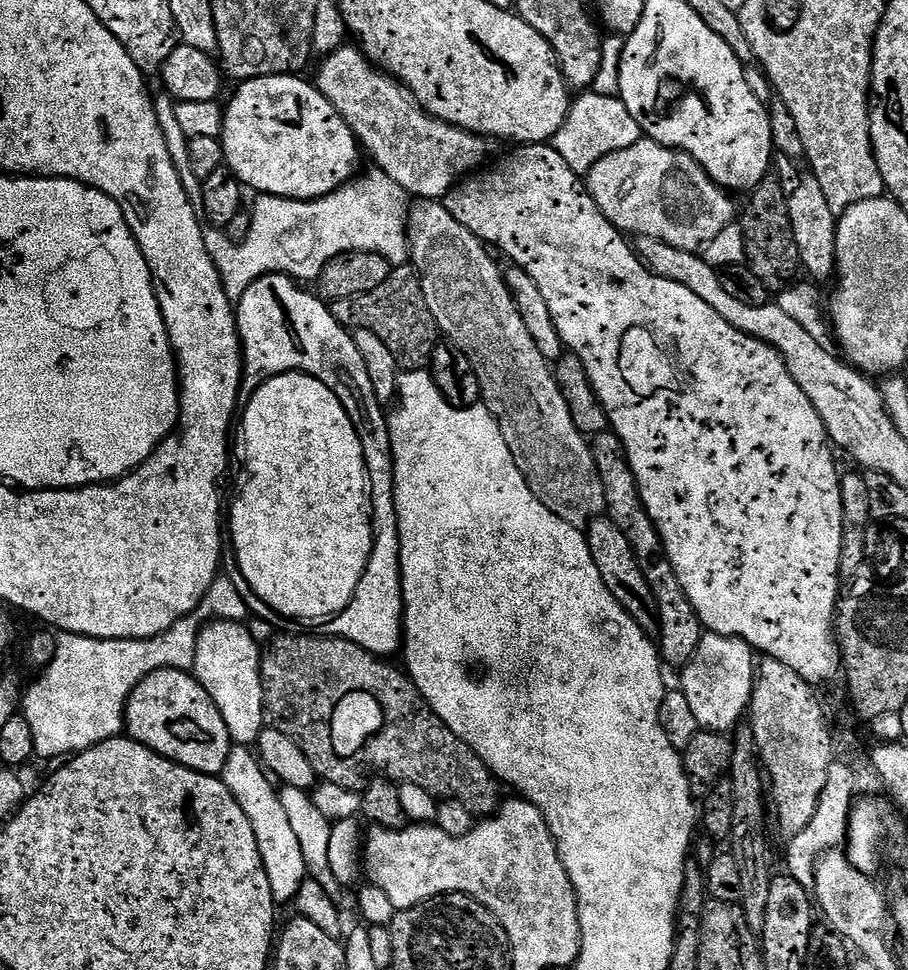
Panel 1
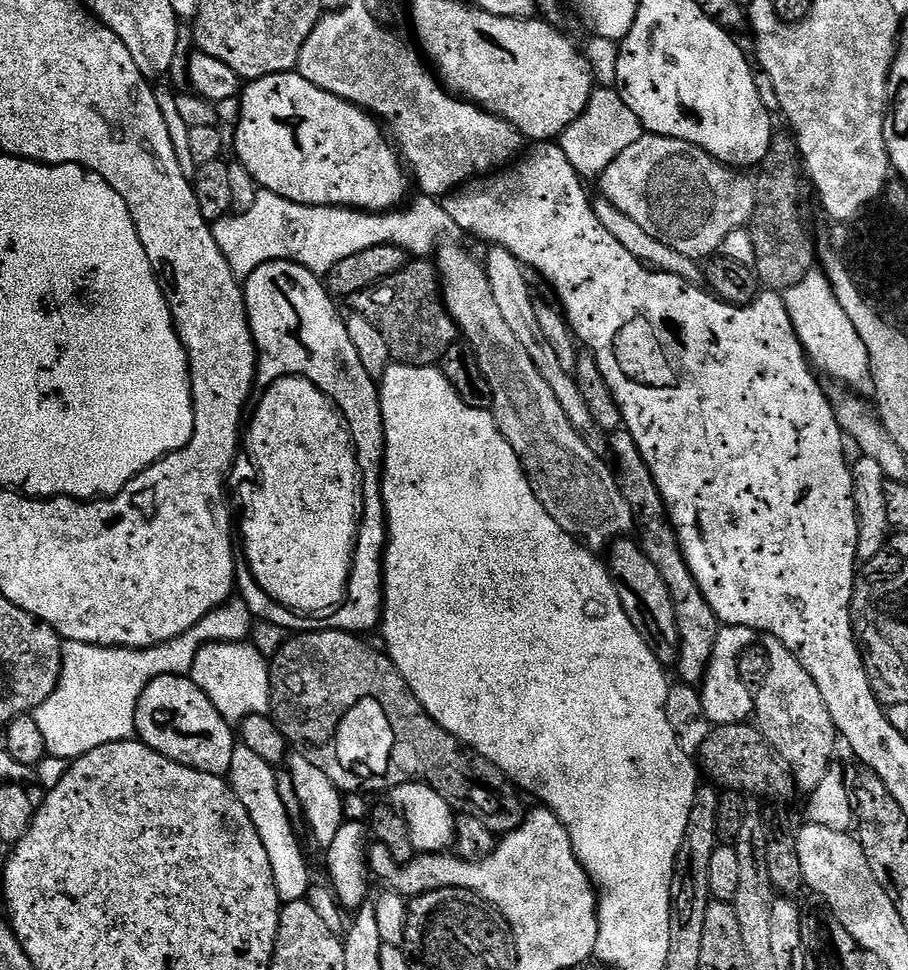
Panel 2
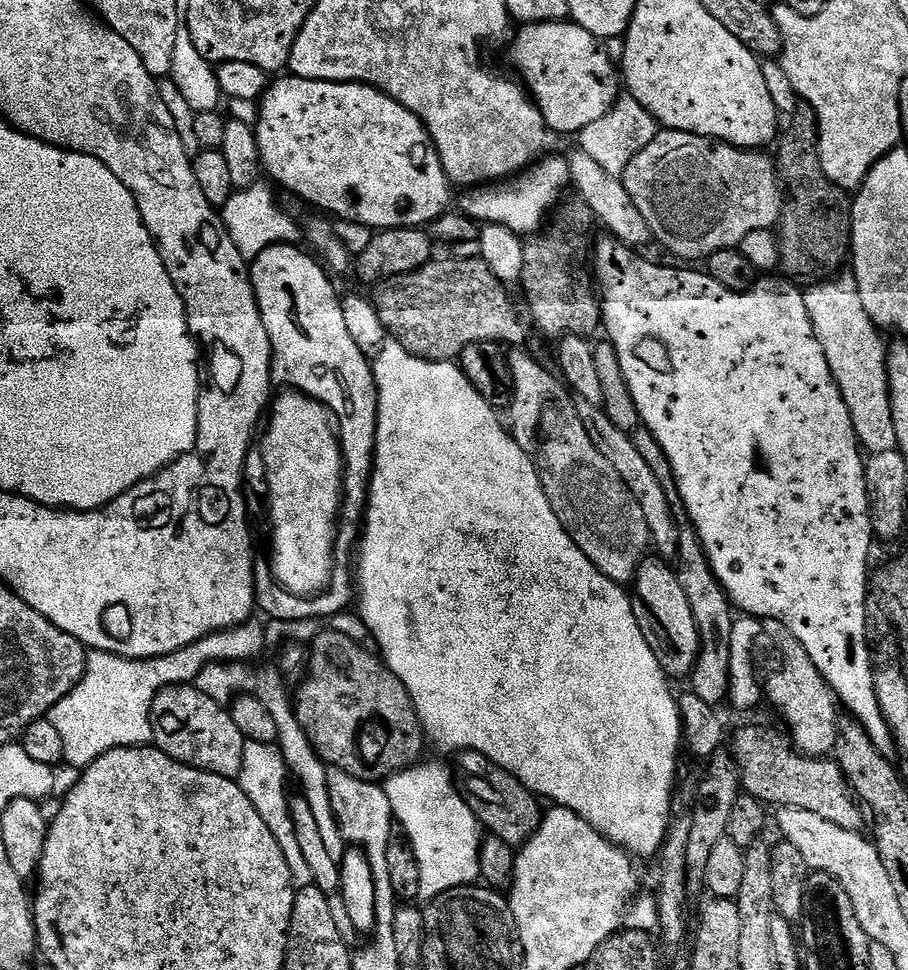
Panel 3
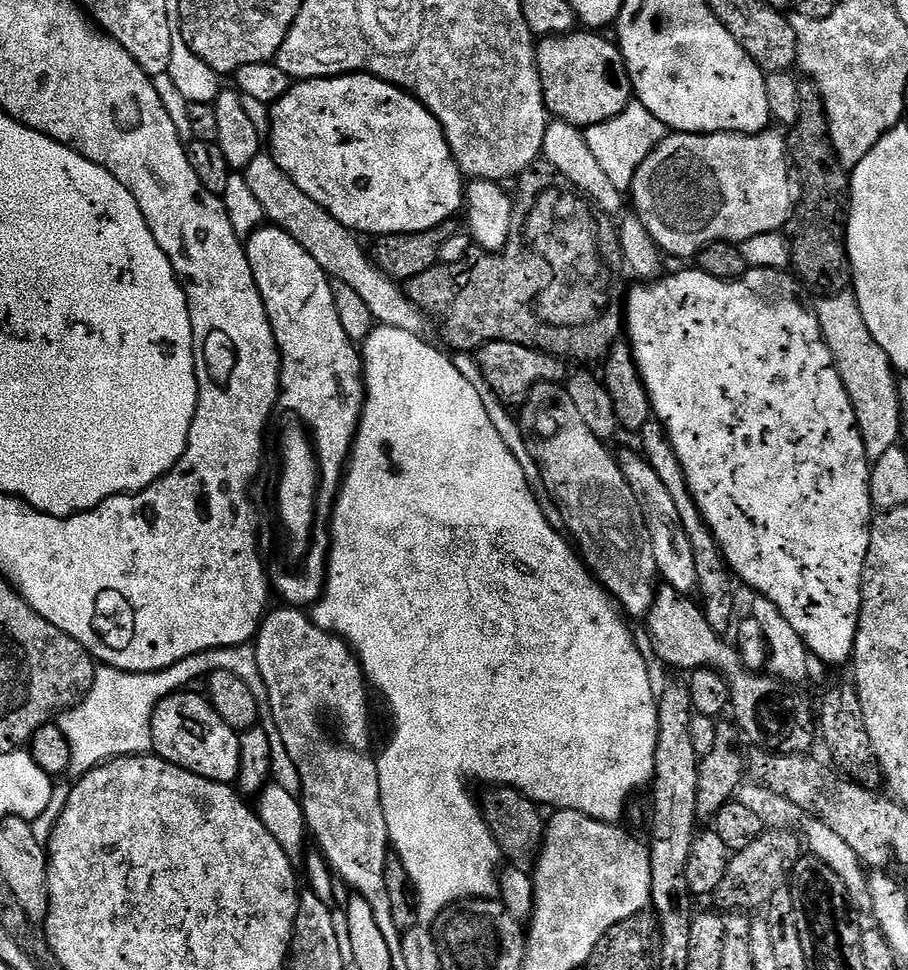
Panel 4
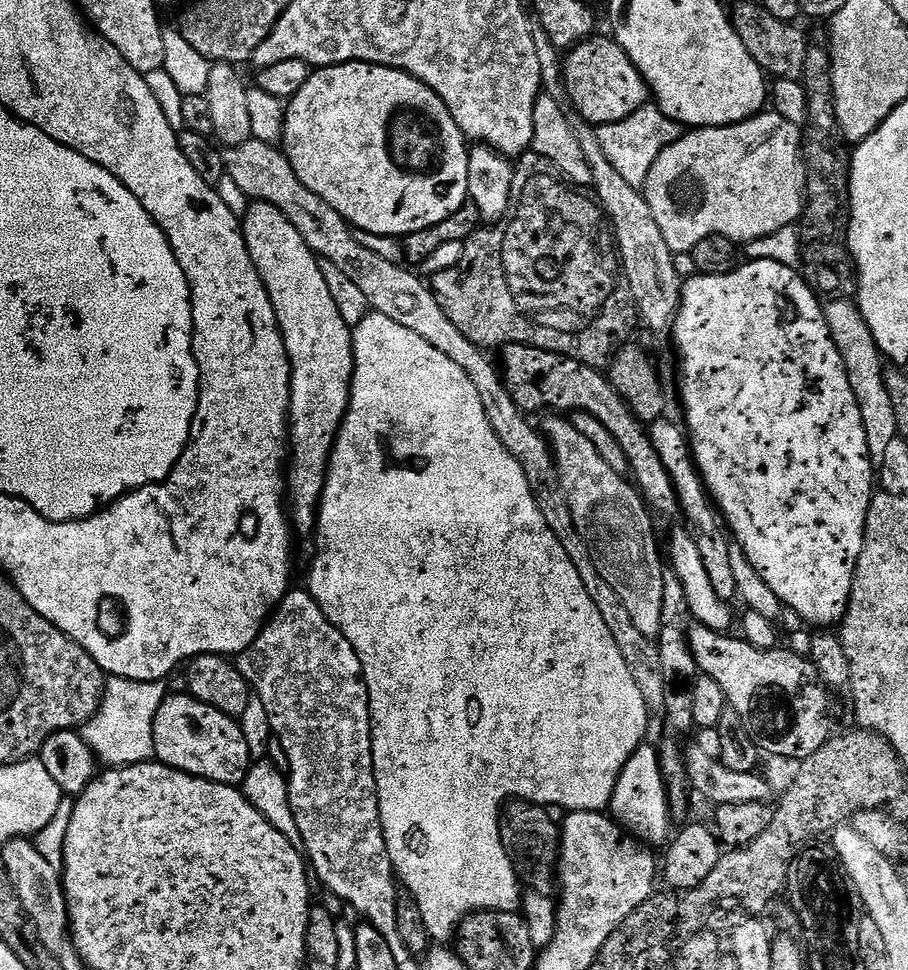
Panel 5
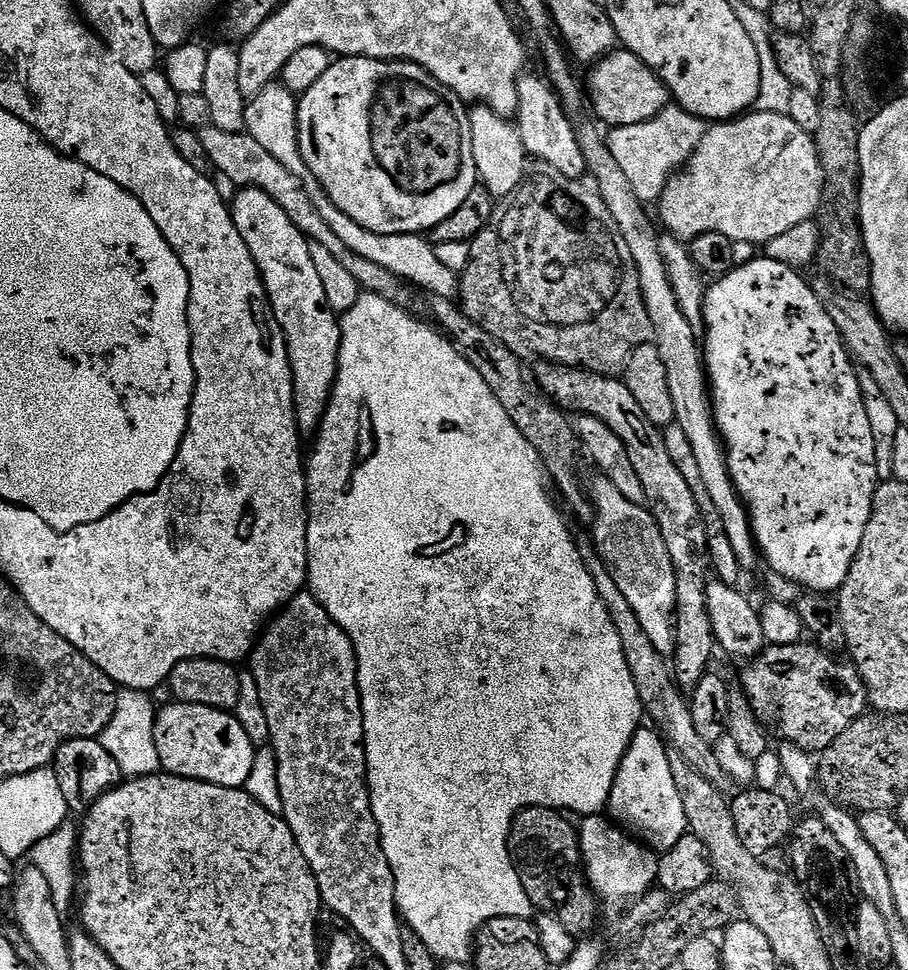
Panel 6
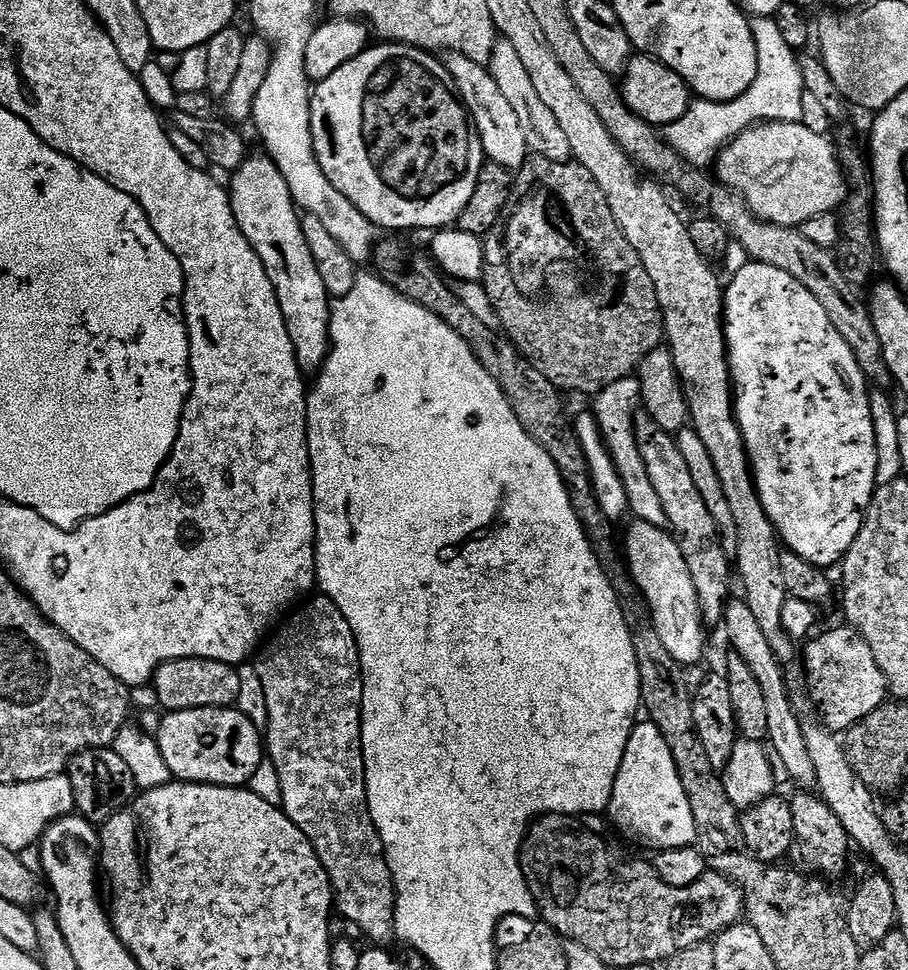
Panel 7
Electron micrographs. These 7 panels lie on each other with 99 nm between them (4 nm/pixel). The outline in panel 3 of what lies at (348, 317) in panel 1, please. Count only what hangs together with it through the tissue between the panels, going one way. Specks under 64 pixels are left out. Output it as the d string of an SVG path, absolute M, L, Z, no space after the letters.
M433 258L428 261L424 267L414 270L410 274L402 274L395 276L389 280L385 280L383 284L375 289L376 296L374 295L374 307L377 315L380 316L380 327L384 329L385 333L395 343L404 347L407 352L414 354L423 360L439 360L441 362L452 362L457 358L464 355L469 348L479 345L481 342L488 342L484 340L508 340L512 336L512 332L516 332L520 328L520 324L516 321L516 316L512 313L512 306L508 302L505 285L500 283L500 280L488 269L488 265L480 258L475 260L439 260Z

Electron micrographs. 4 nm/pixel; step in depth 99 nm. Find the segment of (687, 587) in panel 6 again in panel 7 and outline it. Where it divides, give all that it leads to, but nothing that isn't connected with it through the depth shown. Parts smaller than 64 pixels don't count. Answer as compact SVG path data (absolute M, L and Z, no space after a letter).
M647 414L635 417L634 435L640 457L646 466L646 474L650 474L654 494L658 494L658 502L662 502L668 528L671 535L675 536L682 550L682 558L686 558L690 578L694 580L700 619L708 626L719 625L730 603L728 591L732 588L732 580L734 584L734 564L722 550L714 518L710 518L710 510L706 510L706 502L702 502L702 494L698 494L698 486L694 486L694 477L682 458L682 450L678 450L675 435L662 430L662 426L658 426L658 422L651 420Z

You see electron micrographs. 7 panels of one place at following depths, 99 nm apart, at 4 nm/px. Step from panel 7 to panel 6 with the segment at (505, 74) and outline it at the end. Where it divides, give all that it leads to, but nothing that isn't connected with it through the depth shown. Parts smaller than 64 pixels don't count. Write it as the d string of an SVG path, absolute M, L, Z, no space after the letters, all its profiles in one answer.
M524 74L518 80L518 127L520 129L520 137L524 143L524 148L528 151L529 157L535 158L541 164L549 164L554 166L554 170L558 170L558 174L566 174L566 178L578 178L587 173L586 158L582 154L582 146L576 137L576 130L573 121L569 118L564 108L560 105L560 100L556 93L543 79L535 80L534 77Z

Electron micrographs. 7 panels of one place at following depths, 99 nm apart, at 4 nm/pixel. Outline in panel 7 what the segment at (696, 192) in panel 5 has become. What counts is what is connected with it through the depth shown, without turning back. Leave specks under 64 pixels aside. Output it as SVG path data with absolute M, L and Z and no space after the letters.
M765 122L747 128L720 151L716 157L714 171L715 179L737 192L759 220L787 228L800 228L810 219L835 213L843 205L846 195L844 169L840 167L835 143L827 135L814 134L803 123Z

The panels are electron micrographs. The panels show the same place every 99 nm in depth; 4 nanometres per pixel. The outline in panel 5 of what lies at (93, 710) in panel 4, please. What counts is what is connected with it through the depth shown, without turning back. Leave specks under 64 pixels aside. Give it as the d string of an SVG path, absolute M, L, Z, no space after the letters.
M113 676L105 683L104 697L100 700L100 708L92 715L92 719L83 725L84 741L92 747L97 761L108 766L123 766L125 764L143 764L151 761L156 755L154 750L154 718L162 706L165 696L169 695L164 680L127 680L121 676Z

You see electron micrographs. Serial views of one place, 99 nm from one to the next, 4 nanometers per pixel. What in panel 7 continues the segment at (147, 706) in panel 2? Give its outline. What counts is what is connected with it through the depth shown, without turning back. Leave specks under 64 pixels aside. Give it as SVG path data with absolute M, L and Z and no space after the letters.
M195 708L170 712L163 717L161 726L155 734L156 745L160 748L162 758L166 758L166 766L170 766L173 777L177 781L190 784L221 784L224 788L239 788L251 781L258 766L265 763L266 744L262 739L261 729L246 718L240 709L231 708Z

